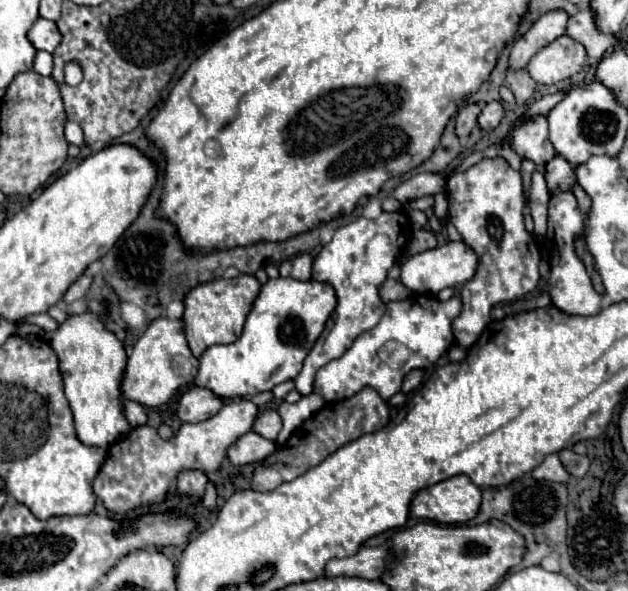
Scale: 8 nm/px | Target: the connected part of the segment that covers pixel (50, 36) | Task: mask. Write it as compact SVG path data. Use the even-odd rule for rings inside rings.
M39 17L39 19L33 23L33 27L31 27L29 33L27 33L27 39L31 41L31 45L33 45L35 49L43 49L43 51L47 51L47 53L53 53L55 47L59 45L59 41L61 41L57 25L55 25L53 21L43 19L43 17Z

